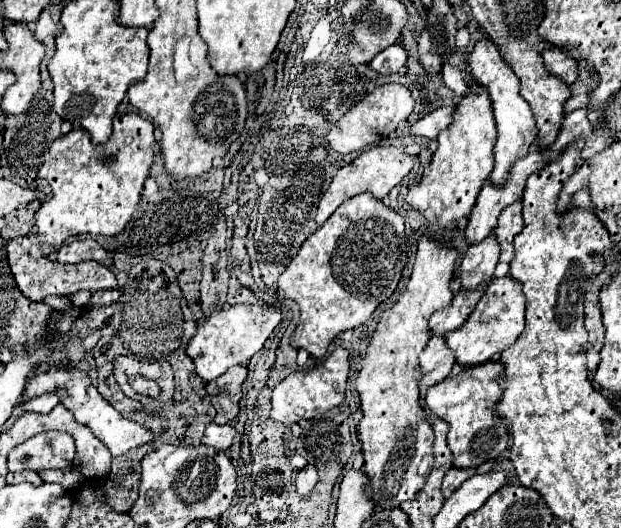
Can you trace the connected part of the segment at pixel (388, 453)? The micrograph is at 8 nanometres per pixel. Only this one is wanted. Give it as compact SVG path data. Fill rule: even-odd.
M423 235L419 239L417 259L411 279L399 301L381 313L379 325L369 341L363 369L355 381L361 397L361 431L365 465L373 489L373 501L383 509L399 507L403 501L415 497L431 473L433 461L433 429L427 421L427 413L419 403L419 353L429 341L429 317L449 305L453 299L451 281L455 273L457 251L447 243Z

